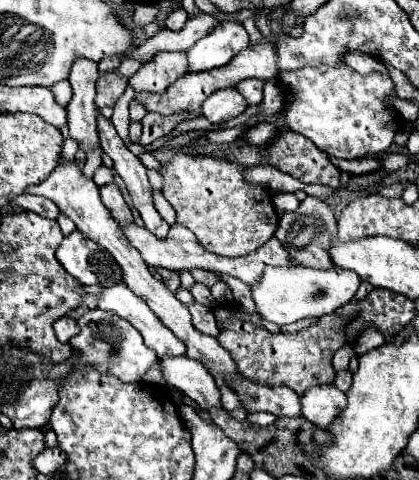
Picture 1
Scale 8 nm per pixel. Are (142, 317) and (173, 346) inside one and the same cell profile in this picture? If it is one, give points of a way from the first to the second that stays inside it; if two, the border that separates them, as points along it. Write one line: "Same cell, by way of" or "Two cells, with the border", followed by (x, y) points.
Same cell, by way of (157, 331)

